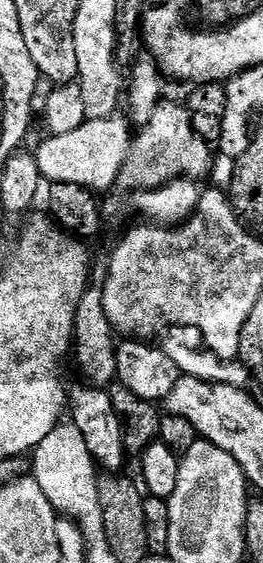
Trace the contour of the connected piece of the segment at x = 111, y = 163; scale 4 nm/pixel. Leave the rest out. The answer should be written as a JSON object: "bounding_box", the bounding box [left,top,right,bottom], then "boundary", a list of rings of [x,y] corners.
{"bounding_box":[35,109,213,192],"boundary":[[[188,109],[183,114],[177,114],[177,110],[169,110],[169,114],[157,114],[157,122],[153,122],[153,126],[150,126],[150,124],[146,124],[146,126],[140,127],[136,131],[137,133],[137,139],[133,142],[133,134],[134,131],[131,129],[131,123],[130,119],[128,117],[123,116],[123,118],[119,118],[120,116],[112,116],[105,119],[91,119],[86,120],[82,126],[79,128],[75,128],[75,132],[67,132],[66,134],[55,134],[49,137],[46,137],[46,142],[42,144],[41,147],[38,148],[38,150],[35,150],[35,157],[37,160],[37,163],[39,164],[39,172],[41,173],[42,179],[46,183],[51,182],[50,184],[62,184],[65,183],[67,185],[75,185],[77,187],[84,187],[89,192],[94,192],[94,190],[109,190],[112,188],[113,185],[116,184],[117,181],[121,178],[121,173],[125,170],[125,165],[129,162],[129,153],[133,150],[133,170],[135,173],[138,174],[141,178],[150,178],[150,183],[153,184],[164,184],[166,182],[171,182],[175,178],[192,178],[194,180],[201,180],[201,177],[204,176],[205,173],[208,172],[209,169],[213,166],[213,154],[211,151],[209,151],[210,143],[206,141],[206,139],[202,138],[201,135],[197,135],[196,138],[193,138],[193,135],[195,135],[197,132],[195,128],[193,127],[192,130],[189,130],[191,126],[185,126],[185,115],[188,114]]]}

